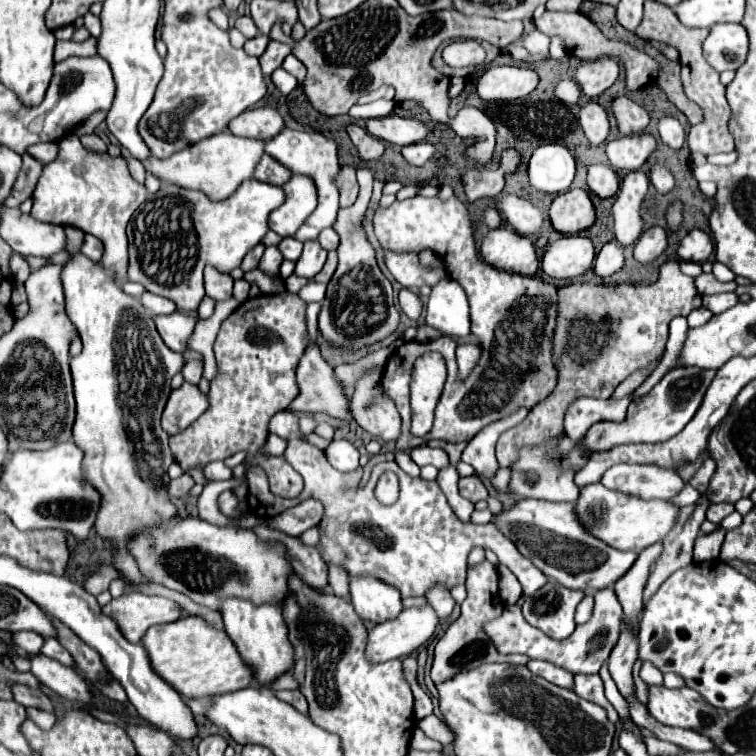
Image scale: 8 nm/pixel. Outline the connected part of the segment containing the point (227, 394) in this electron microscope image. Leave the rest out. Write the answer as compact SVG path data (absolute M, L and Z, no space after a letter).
M294 293L246 299L222 323L214 343L218 375L210 383L210 407L186 431L170 437L172 453L184 471L190 467L204 467L216 459L226 459L236 451L248 451L246 461L268 471L274 495L300 495L302 477L284 461L284 457L264 457L260 449L268 437L270 417L288 409L298 395L296 367L306 345L304 301Z

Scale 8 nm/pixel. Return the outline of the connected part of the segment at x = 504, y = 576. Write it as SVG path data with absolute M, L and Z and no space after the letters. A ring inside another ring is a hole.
M502 565L498 567L500 575L500 599L504 599L506 605L514 605L522 597L522 587L512 571L506 571Z

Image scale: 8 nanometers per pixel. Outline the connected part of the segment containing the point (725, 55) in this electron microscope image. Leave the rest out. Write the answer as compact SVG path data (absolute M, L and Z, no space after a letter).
M722 23L710 29L704 41L704 57L718 71L736 71L748 55L748 33L744 25Z

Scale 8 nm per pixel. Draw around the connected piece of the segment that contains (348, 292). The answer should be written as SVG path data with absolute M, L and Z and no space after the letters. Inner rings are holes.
M368 165L358 167L358 183L360 183L360 195L356 203L348 209L340 209L338 219L334 223L334 229L340 235L338 269L328 283L328 291L322 301L322 311L318 317L324 343L340 353L342 351L356 353L356 349L368 349L370 345L392 335L400 325L400 311L394 305L392 285L378 269L374 247L370 245L366 233L360 227L374 183L374 171Z

